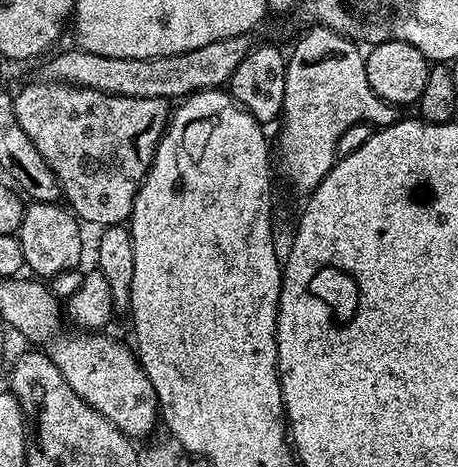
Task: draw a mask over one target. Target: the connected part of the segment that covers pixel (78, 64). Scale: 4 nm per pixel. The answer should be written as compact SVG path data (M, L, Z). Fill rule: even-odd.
M250 35L221 38L221 42L209 42L209 46L201 46L185 54L161 58L105 58L101 54L89 54L78 46L71 46L68 52L56 51L50 57L52 60L44 66L42 79L57 84L73 84L76 88L101 90L105 94L125 98L179 102L194 92L222 89L230 81L233 70L237 70L237 66L241 66L243 59L252 52L251 39Z

